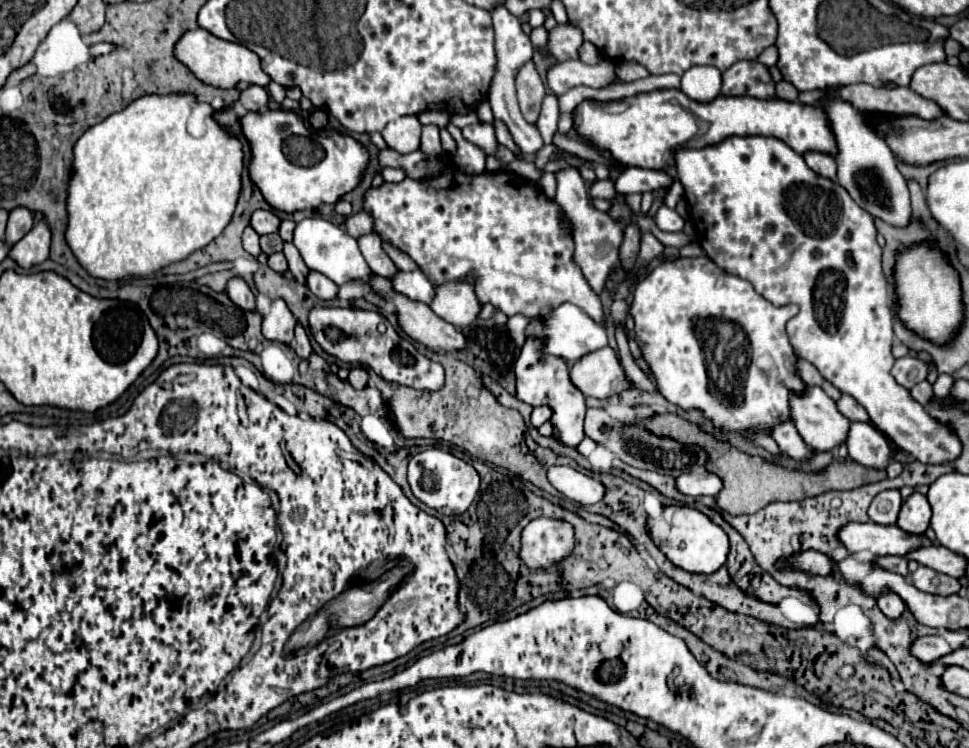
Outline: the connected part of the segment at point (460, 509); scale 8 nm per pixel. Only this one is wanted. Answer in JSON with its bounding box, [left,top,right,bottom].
[407,448,481,516]

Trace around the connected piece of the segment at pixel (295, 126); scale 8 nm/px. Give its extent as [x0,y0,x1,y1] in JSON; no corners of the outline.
[239,110,369,212]

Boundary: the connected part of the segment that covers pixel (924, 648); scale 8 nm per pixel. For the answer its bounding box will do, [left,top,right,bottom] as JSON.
[909,636,951,664]

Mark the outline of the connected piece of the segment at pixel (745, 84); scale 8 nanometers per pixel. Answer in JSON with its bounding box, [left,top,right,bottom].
[723,60,775,98]

